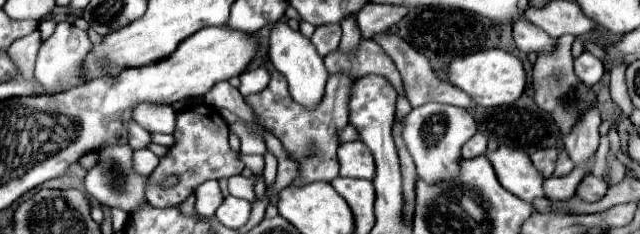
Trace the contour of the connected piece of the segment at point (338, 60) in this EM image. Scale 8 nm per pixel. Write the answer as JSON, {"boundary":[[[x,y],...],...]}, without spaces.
{"boundary":[[[361,41],[355,53],[339,53],[333,51],[325,57],[325,67],[331,75],[345,73],[353,81],[367,77],[367,75],[381,75],[385,77],[399,95],[405,95],[401,75],[387,53],[375,41]]]}

